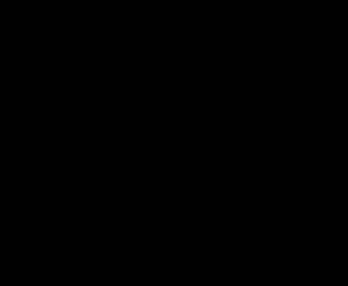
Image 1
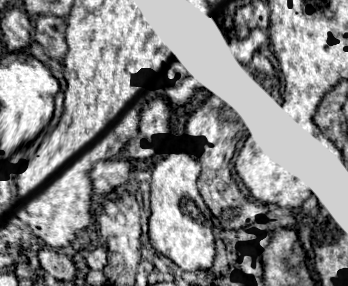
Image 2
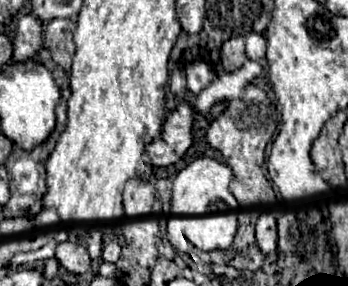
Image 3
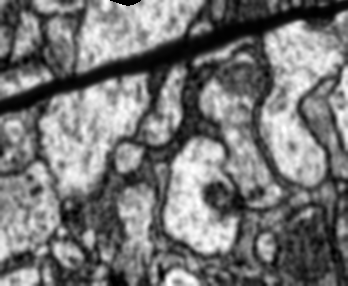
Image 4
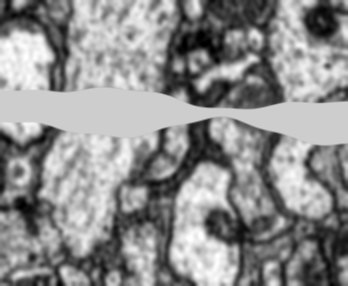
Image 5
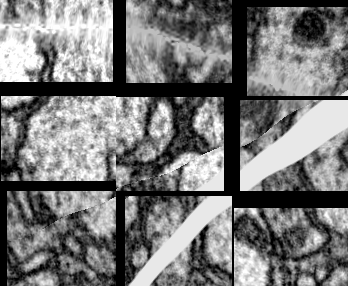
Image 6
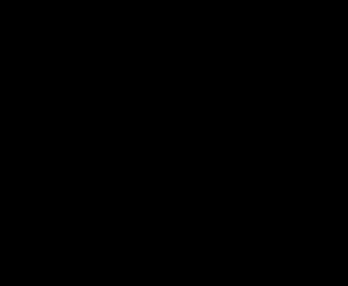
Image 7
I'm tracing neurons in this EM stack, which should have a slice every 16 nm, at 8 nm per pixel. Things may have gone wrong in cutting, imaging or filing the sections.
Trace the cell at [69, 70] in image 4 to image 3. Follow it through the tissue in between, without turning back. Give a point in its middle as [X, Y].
[59, 34]

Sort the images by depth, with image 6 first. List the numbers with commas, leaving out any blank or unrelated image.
6, 2, 5, 3, 4

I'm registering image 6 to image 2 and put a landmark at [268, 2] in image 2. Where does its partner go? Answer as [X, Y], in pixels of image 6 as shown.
[254, 36]

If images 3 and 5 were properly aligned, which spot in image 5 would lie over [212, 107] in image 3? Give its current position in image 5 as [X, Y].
[211, 90]

